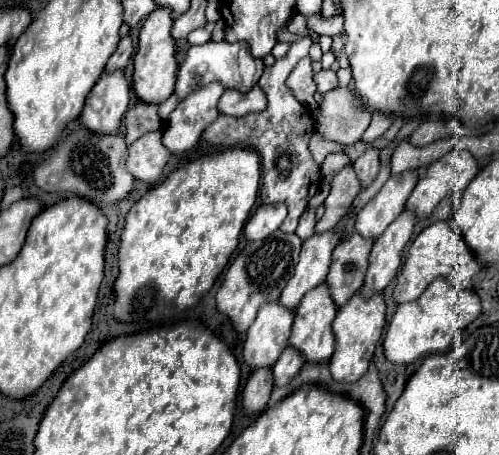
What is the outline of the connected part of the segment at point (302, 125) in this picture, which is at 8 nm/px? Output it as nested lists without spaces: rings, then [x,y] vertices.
[[[297,41],[291,45],[291,49],[285,53],[285,57],[277,59],[275,65],[265,67],[258,85],[267,95],[267,109],[261,113],[253,113],[249,117],[227,117],[219,115],[205,131],[203,139],[209,141],[211,145],[217,147],[235,147],[235,145],[247,145],[253,147],[261,155],[261,169],[263,169],[263,179],[261,179],[261,203],[263,205],[273,205],[273,203],[285,203],[289,209],[287,219],[279,227],[283,233],[293,233],[297,229],[297,221],[303,215],[309,195],[313,195],[319,187],[321,173],[319,167],[315,165],[311,151],[309,151],[309,137],[313,135],[315,121],[311,111],[299,103],[291,89],[285,87],[285,79],[289,73],[295,69],[295,65],[309,55],[311,41]]]

